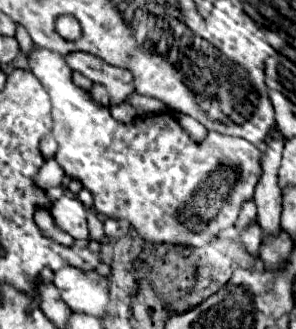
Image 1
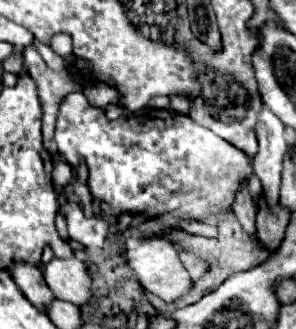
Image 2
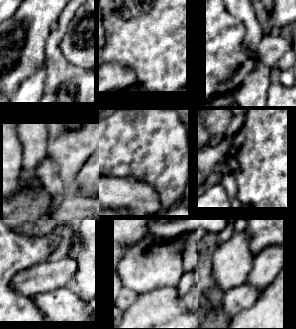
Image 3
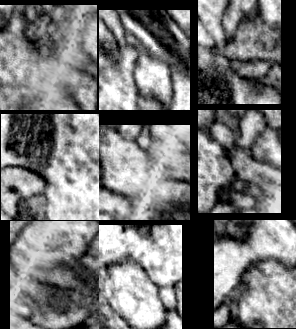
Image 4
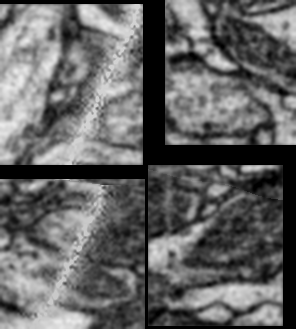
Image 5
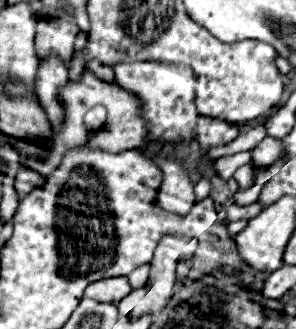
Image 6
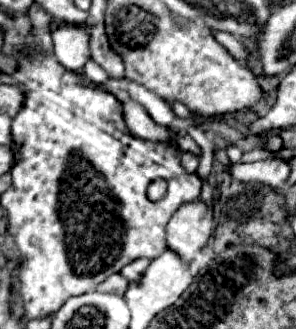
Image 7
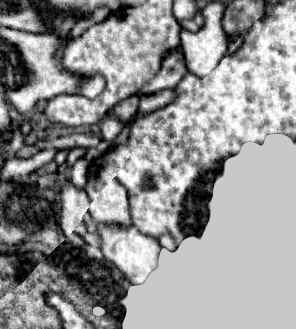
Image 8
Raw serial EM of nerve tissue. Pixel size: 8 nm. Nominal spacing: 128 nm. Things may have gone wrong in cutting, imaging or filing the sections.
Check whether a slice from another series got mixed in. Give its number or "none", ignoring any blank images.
5

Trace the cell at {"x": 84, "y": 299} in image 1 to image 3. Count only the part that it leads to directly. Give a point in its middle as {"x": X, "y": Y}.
{"x": 231, "y": 262}

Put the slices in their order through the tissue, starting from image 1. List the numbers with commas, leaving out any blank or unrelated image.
1, 2, 3, 4, 6, 7, 8

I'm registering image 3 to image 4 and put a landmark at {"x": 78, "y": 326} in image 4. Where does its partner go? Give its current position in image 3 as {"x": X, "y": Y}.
{"x": 147, "y": 225}

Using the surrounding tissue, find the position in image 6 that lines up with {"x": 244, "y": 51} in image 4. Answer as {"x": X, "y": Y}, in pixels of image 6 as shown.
{"x": 49, "y": 169}

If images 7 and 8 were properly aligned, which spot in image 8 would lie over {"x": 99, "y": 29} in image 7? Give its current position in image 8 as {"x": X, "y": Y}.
{"x": 184, "y": 41}

